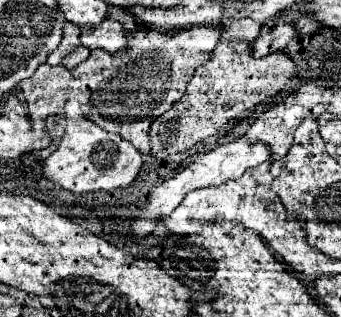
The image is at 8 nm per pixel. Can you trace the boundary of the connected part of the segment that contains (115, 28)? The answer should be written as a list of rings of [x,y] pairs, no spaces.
[[[107,18],[95,28],[83,26],[81,28],[81,44],[89,50],[101,48],[101,50],[113,54],[127,46],[127,32],[123,30],[123,26],[119,22],[113,22]]]

